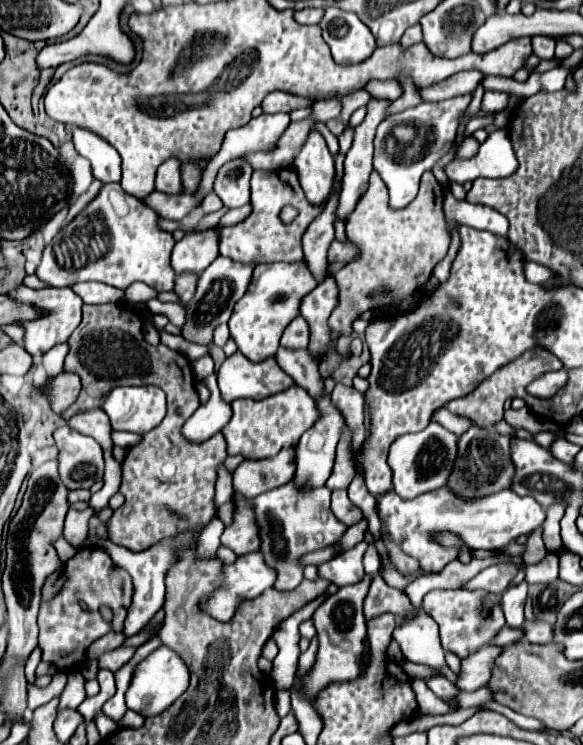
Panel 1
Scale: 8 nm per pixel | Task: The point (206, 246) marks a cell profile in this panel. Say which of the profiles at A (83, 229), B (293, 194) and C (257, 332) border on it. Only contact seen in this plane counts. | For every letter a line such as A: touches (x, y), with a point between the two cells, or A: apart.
A: touches (169, 260)
B: touches (217, 240)
C: apart

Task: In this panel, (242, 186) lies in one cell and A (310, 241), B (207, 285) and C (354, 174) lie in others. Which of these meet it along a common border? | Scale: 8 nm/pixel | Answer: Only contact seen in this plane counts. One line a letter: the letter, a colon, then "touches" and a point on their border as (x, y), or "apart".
A: apart
B: apart
C: apart

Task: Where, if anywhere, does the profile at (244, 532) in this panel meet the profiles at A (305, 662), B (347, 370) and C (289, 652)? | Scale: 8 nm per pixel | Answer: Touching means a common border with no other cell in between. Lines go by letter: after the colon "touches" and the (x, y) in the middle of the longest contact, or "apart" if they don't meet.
A: apart
B: apart
C: apart

